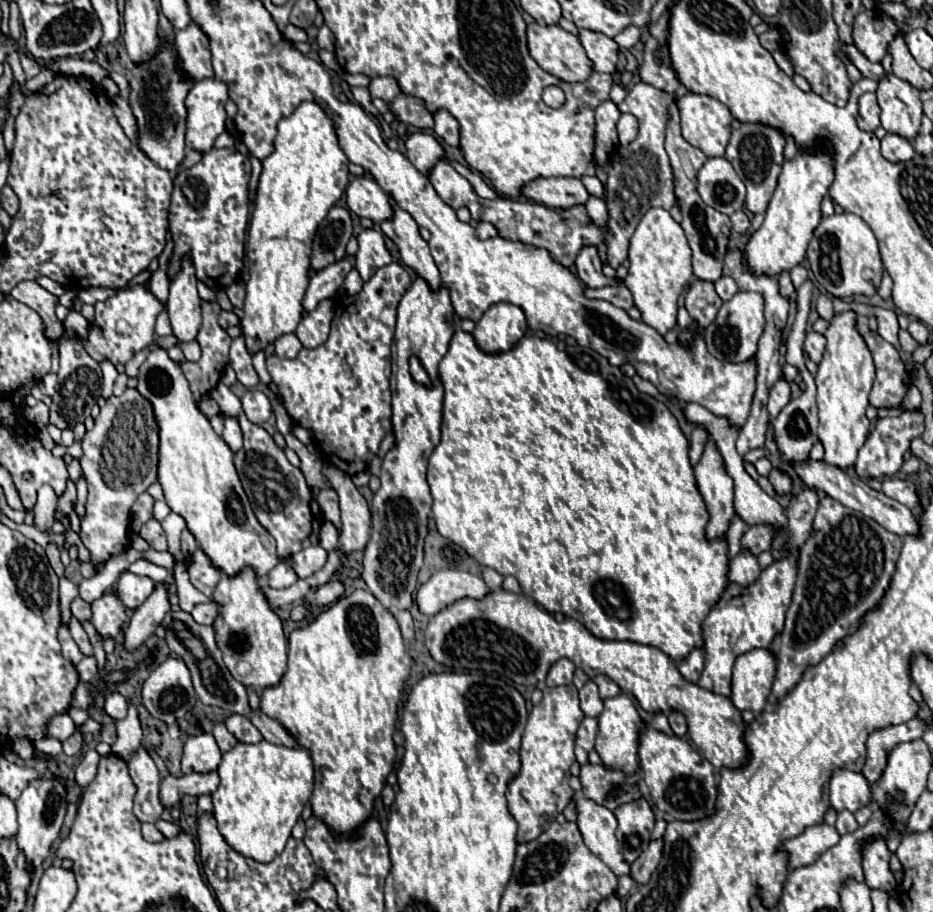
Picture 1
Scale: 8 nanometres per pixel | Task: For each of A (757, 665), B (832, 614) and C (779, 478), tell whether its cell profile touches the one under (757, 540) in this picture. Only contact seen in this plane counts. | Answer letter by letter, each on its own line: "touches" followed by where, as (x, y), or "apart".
A: apart
B: apart
C: apart

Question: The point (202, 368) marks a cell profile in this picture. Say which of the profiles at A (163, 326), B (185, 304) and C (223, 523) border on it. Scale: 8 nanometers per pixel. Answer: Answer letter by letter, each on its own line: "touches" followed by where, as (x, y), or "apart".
A: apart
B: touches (201, 320)
C: touches (188, 383)

